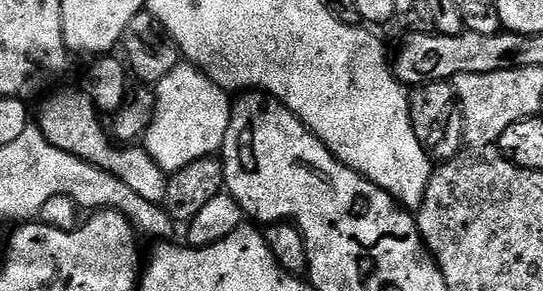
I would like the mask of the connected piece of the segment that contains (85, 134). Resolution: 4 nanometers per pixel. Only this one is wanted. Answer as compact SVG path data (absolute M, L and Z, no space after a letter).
M69 88L56 92L54 91L49 96L52 97L44 104L39 114L39 122L37 122L38 129L41 130L49 144L117 176L133 192L144 197L148 202L162 205L168 192L169 176L153 160L151 154L141 146L139 148L117 148L112 137L109 134L107 136L101 124L100 111L96 109L86 91Z

